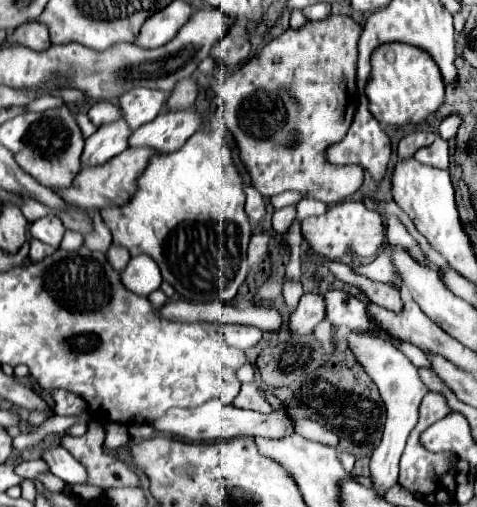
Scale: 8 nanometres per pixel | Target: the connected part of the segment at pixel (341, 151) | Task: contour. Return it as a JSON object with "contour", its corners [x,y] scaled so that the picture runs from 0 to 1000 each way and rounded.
{"contour":[[[759,187],[753,213],[748,213],[748,221],[744,221],[744,233],[740,233],[740,241],[736,241],[736,252],[732,252],[727,268],[723,268],[711,284],[698,284],[698,288],[686,296],[686,312],[690,312],[698,323],[719,325],[727,320],[748,320],[748,323],[757,323],[765,335],[774,335],[786,355],[799,355],[803,343],[807,343],[807,335],[811,335],[816,304],[820,304],[816,272],[811,272],[811,264],[803,260],[799,245],[778,229],[778,221],[771,217],[771,197],[765,187]]]}

